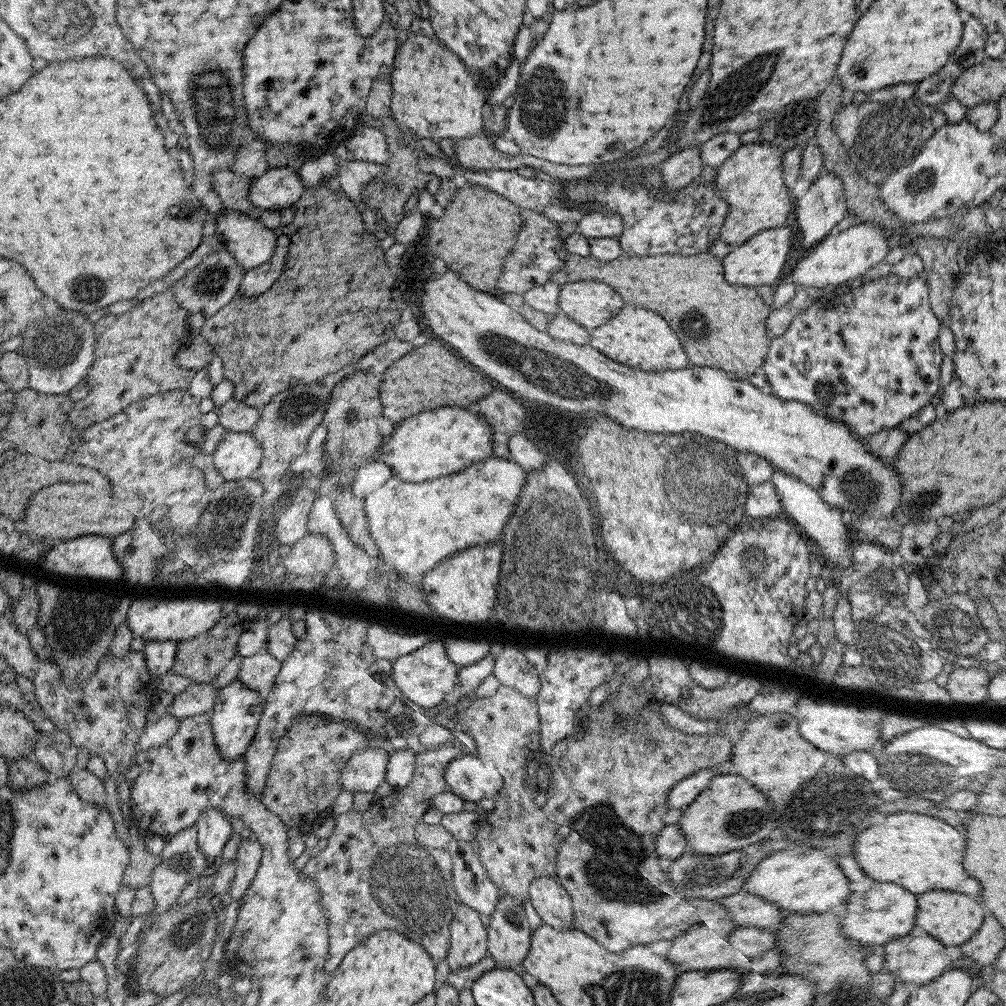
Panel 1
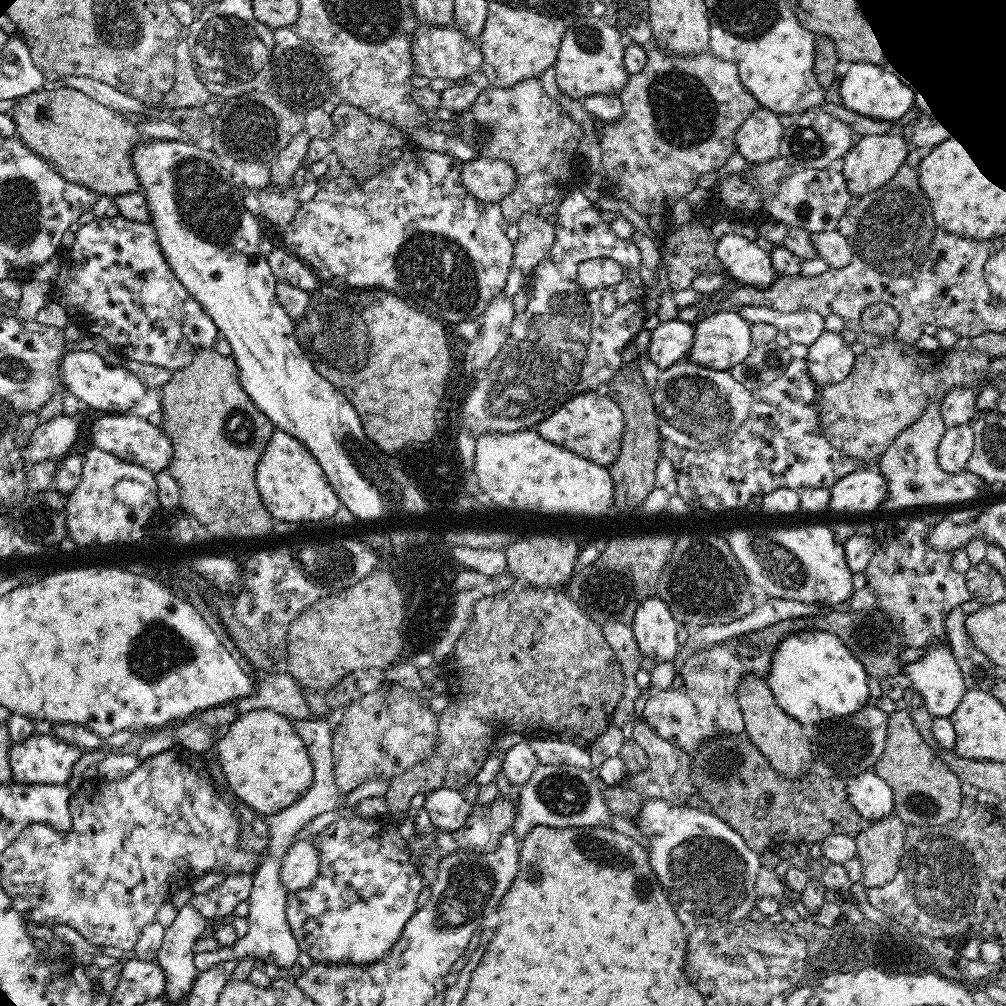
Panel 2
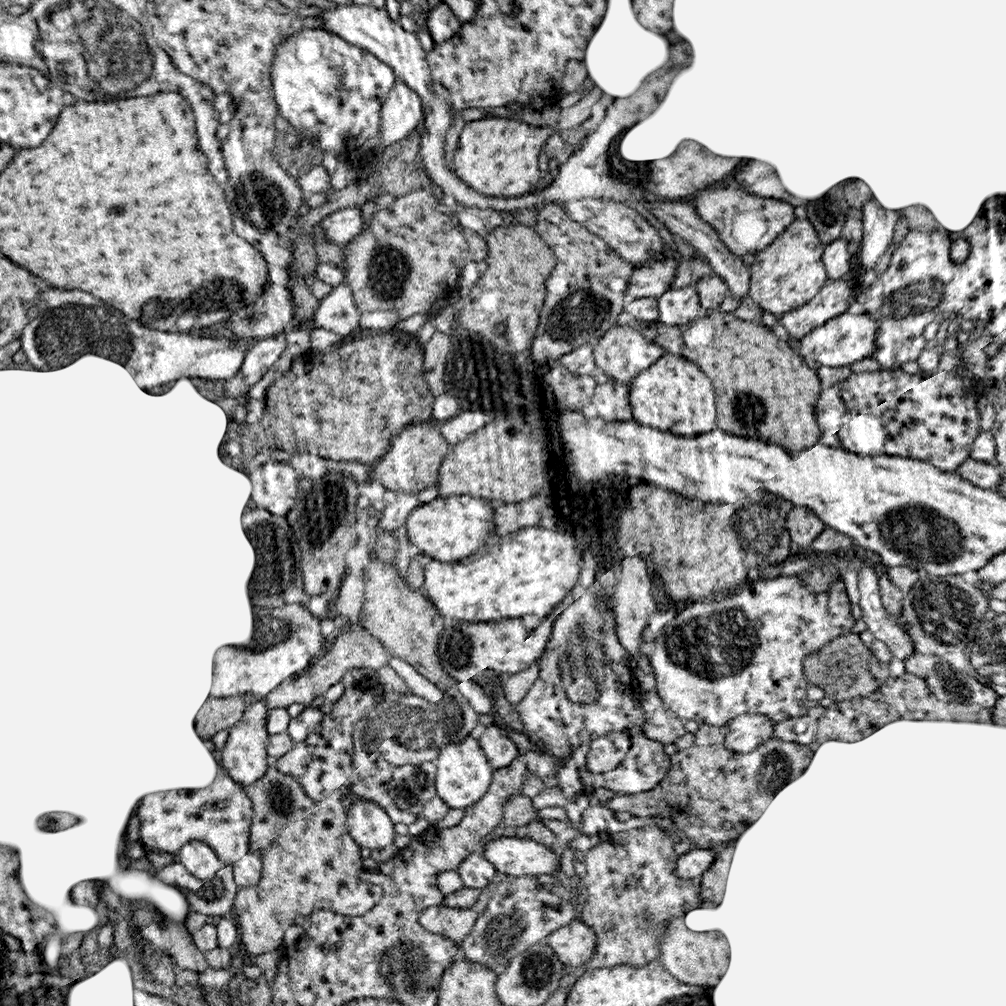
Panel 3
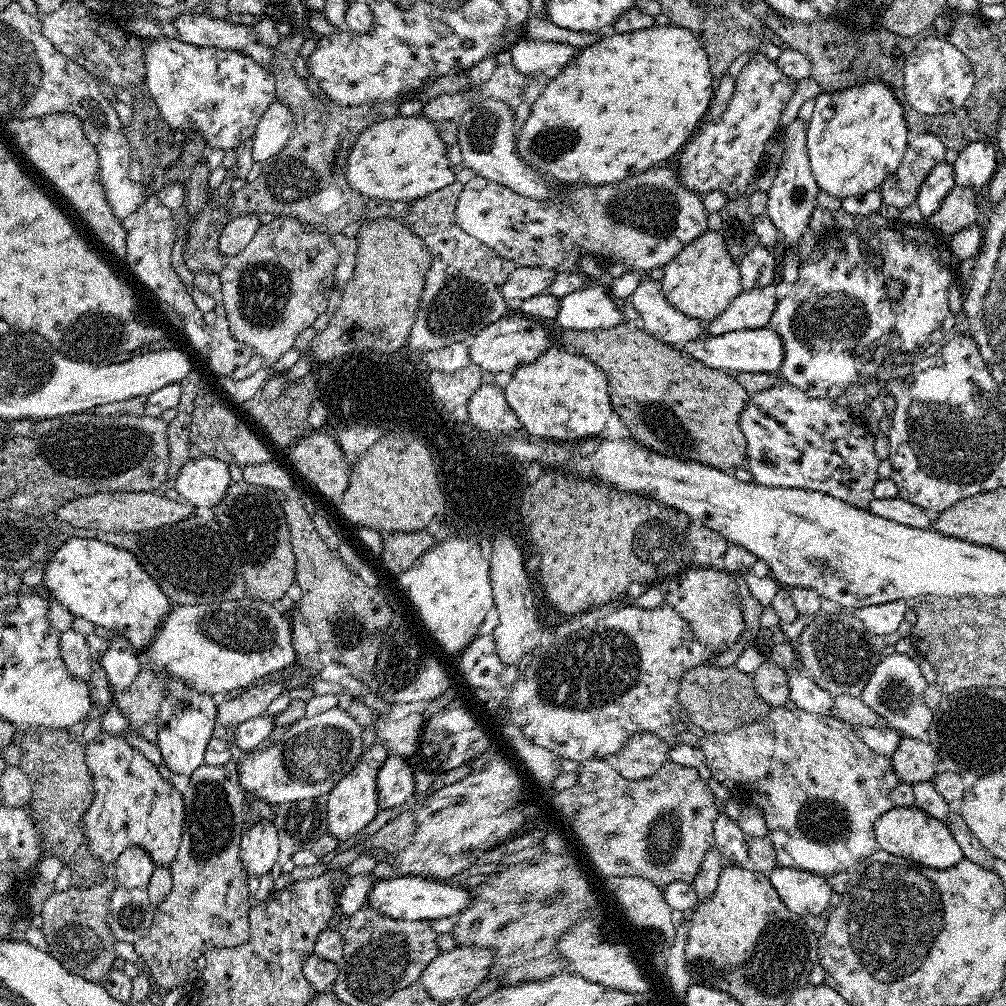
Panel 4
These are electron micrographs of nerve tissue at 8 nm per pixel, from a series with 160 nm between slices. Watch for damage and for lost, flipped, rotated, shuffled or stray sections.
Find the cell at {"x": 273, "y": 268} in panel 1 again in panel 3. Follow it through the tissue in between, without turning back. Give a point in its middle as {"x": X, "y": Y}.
{"x": 260, "y": 357}

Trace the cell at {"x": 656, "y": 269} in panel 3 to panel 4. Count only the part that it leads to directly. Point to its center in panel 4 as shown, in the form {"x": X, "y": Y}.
{"x": 527, "y": 283}

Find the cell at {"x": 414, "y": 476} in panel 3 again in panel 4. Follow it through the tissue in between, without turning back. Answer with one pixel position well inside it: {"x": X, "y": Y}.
{"x": 315, "y": 467}

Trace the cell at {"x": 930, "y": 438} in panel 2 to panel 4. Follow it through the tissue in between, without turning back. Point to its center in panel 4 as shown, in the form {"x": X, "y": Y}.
{"x": 131, "y": 801}

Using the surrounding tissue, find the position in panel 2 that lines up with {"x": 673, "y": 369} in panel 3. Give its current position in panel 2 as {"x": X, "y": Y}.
{"x": 276, "y": 507}

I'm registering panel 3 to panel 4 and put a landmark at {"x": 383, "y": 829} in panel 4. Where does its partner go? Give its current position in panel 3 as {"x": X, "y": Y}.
{"x": 503, "y": 790}

